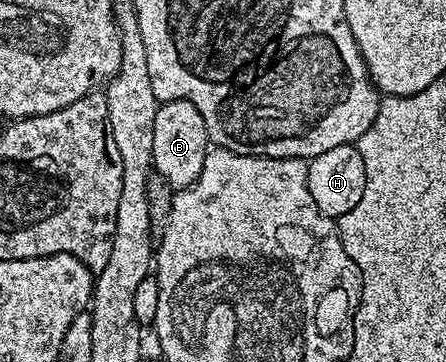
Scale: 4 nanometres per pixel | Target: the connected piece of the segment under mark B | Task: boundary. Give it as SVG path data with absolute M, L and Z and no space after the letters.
M165 100L157 110L157 118L153 122L153 168L165 178L172 188L189 188L201 174L201 166L205 166L205 158L209 151L209 141L205 130L205 118L197 111L197 106L188 100Z

